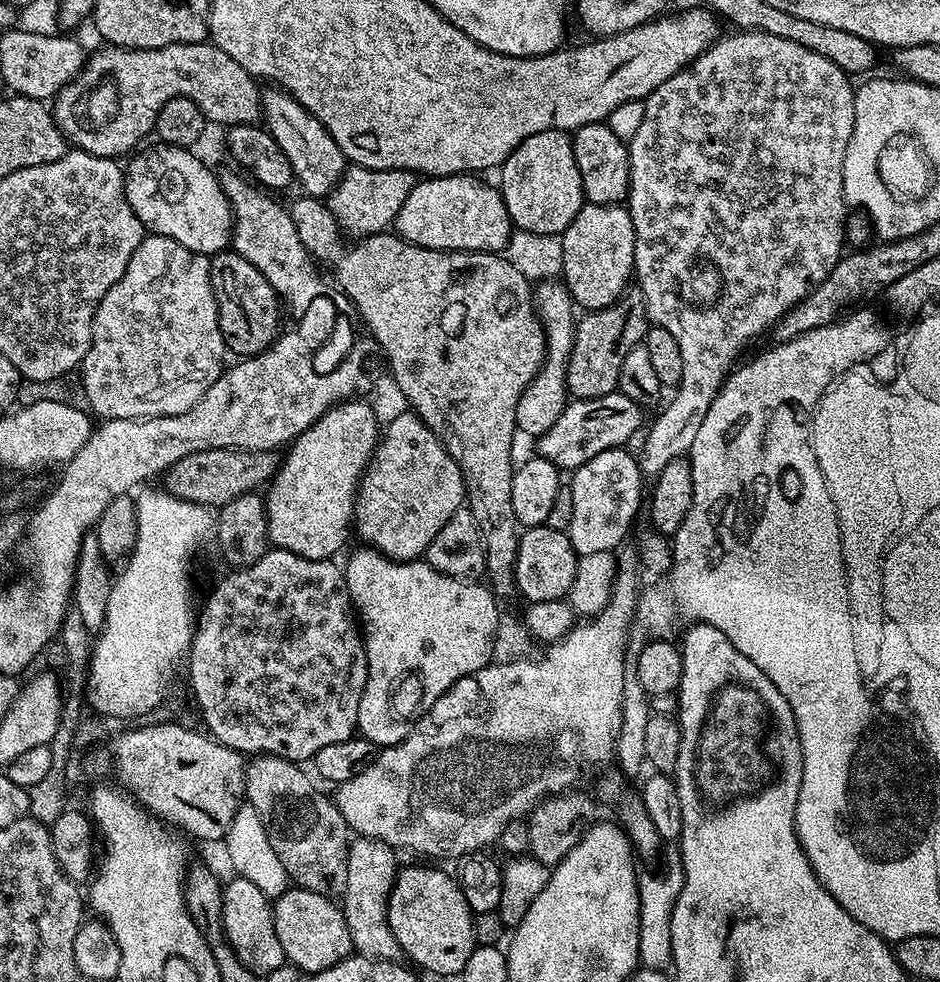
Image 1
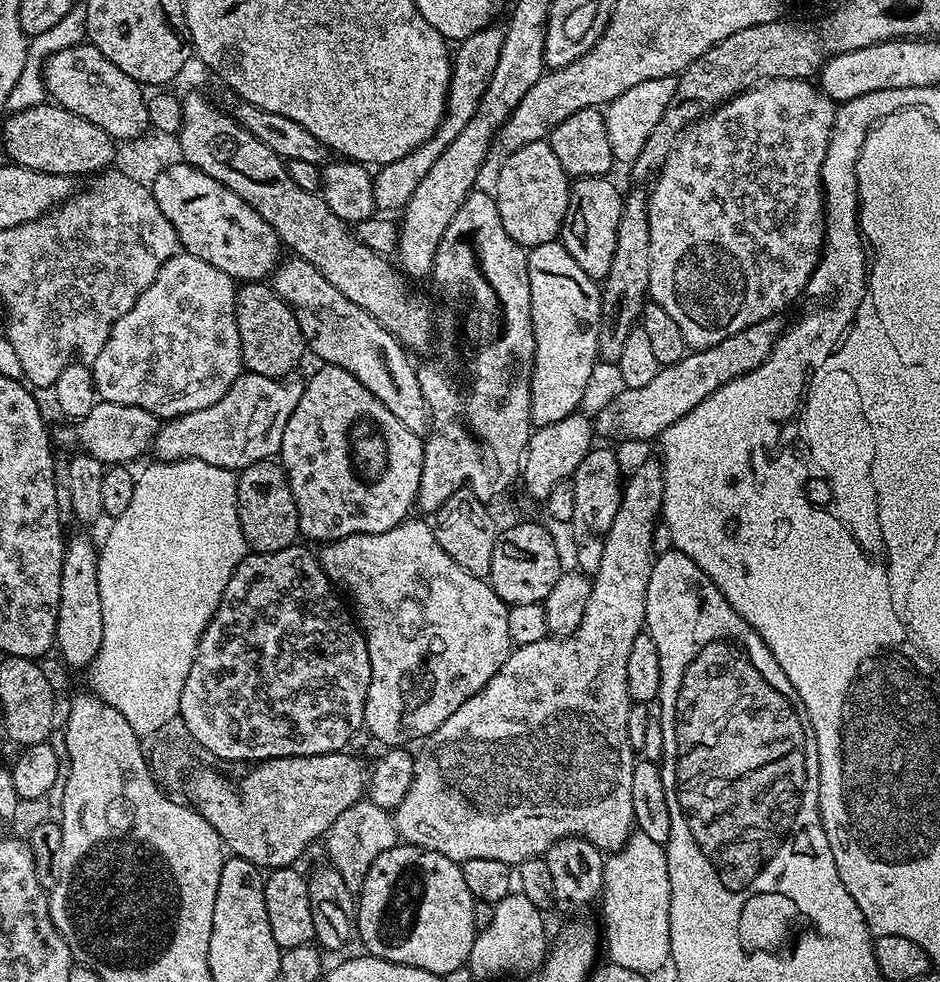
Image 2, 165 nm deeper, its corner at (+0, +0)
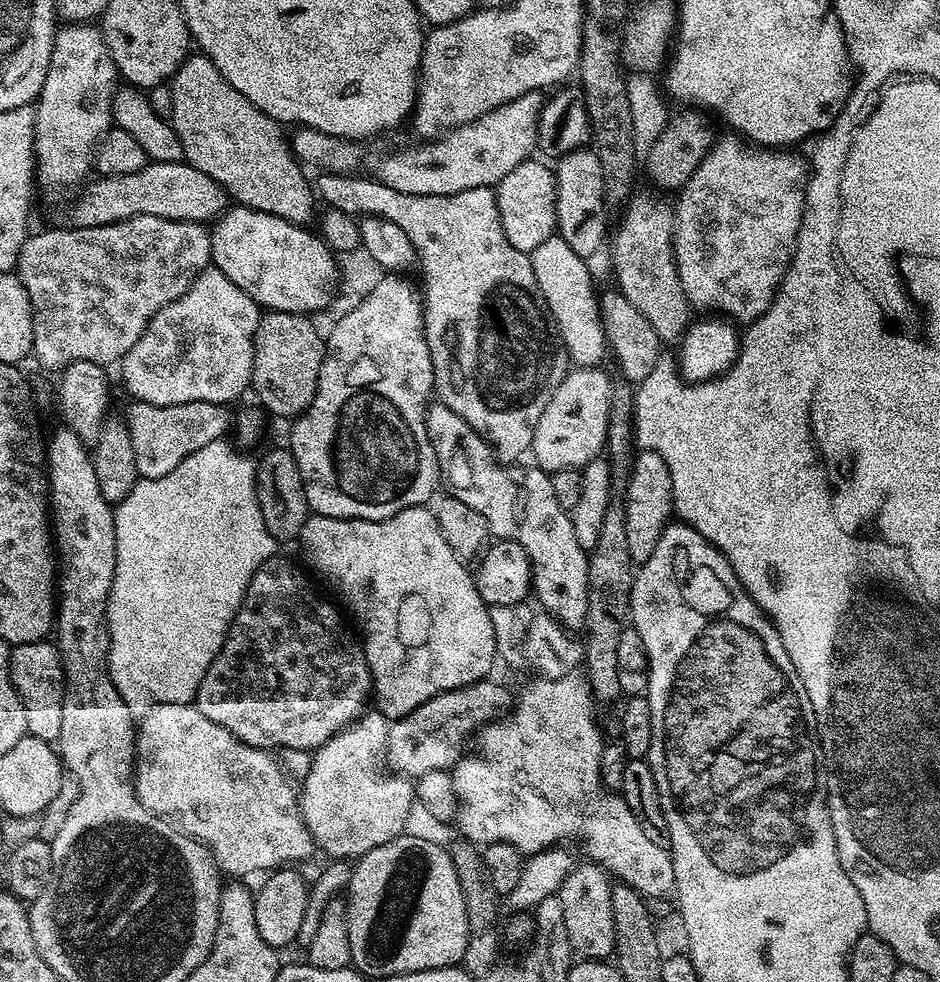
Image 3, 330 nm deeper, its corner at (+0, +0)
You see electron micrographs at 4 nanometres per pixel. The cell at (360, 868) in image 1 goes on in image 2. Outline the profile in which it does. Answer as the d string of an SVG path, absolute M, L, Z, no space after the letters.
M367 798L350 806L350 810L342 810L342 814L334 818L330 830L322 840L325 850L328 851L327 863L335 872L342 874L342 882L346 882L346 886L350 886L354 894L359 893L370 866L374 866L374 858L393 848L397 842L393 813Z

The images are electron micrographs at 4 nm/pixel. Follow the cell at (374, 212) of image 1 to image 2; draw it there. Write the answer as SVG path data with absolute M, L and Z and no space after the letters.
M496 27L483 28L459 41L457 48L460 49L457 52L455 49L454 55L451 57L452 77L448 83L446 111L440 120L436 133L422 146L410 150L410 154L398 158L398 162L381 164L375 169L372 177L372 189L377 209L403 209L404 205L408 203L410 194L414 194L414 189L418 187L418 182L422 182L422 178L429 172L430 166L434 166L434 162L447 150L450 142L454 142L454 138L458 138L458 134L462 134L462 130L469 125L470 118L474 118L474 114L482 102L482 96L486 94L490 78L494 78L494 70L498 67L498 58L502 55L505 29Z

